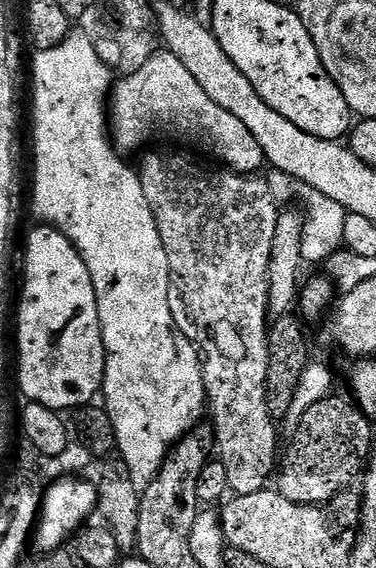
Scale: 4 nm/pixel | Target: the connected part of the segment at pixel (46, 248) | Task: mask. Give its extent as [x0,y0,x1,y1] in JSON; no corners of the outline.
[17,225,105,413]

